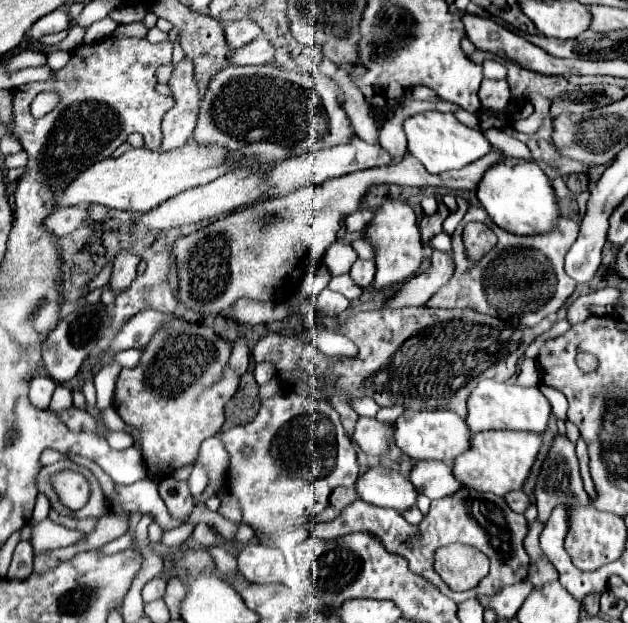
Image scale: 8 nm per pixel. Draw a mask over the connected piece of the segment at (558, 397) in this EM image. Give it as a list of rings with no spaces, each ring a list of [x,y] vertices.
[[[541,384],[539,386],[539,390],[543,392],[543,396],[549,400],[549,404],[551,404],[551,408],[553,408],[553,414],[555,414],[555,418],[561,419],[563,422],[567,422],[566,412],[568,410],[568,401],[564,394],[561,392],[557,392],[555,388],[547,388],[545,384]]]

